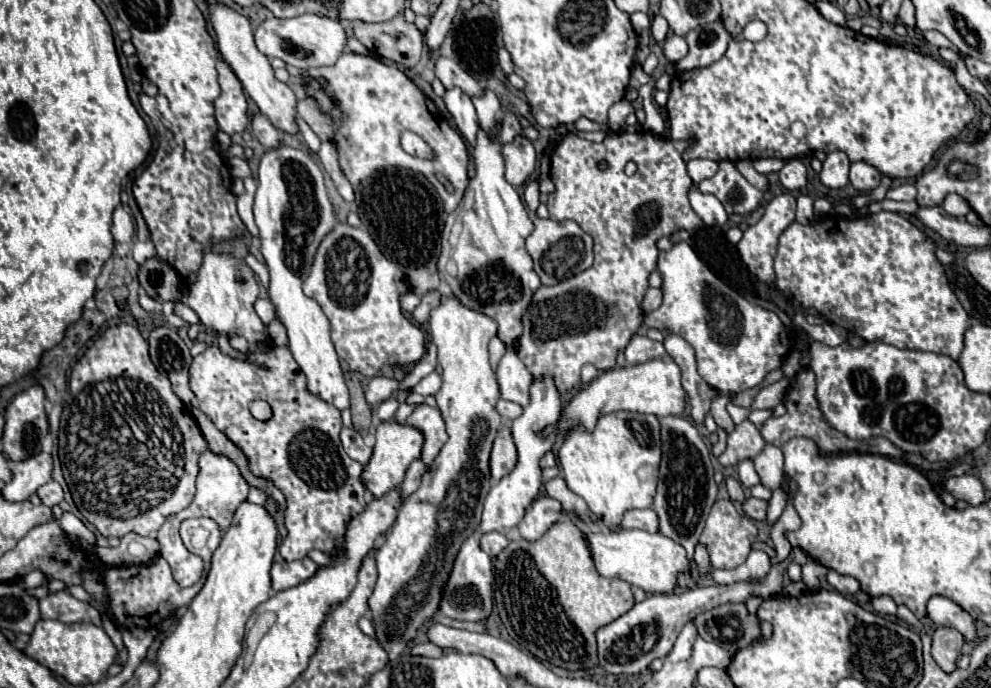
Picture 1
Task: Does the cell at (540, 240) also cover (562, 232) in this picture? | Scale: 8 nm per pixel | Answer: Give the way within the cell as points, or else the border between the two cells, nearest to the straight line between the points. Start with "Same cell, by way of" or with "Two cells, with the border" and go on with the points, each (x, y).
Same cell, by way of (551, 232)

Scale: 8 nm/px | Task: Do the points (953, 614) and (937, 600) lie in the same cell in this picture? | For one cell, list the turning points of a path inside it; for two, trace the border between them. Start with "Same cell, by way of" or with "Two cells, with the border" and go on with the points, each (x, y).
Same cell, by way of (945, 608)

